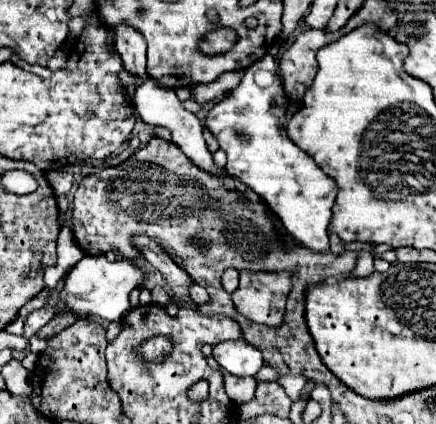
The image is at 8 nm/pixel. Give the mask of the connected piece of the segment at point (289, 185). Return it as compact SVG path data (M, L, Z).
M266 55L262 61L250 65L242 83L208 111L206 127L228 155L228 175L238 177L256 191L302 247L324 253L328 251L328 219L332 219L336 183L286 135L286 103L276 61L272 55Z

